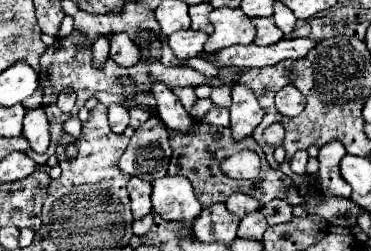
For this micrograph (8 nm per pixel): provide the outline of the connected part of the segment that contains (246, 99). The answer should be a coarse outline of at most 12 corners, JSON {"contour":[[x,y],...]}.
{"contour":[[232,87],[230,129],[234,139],[252,135],[262,121],[254,93]]}

